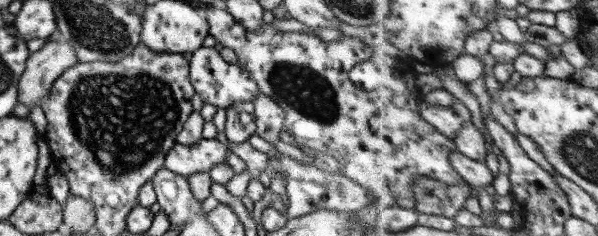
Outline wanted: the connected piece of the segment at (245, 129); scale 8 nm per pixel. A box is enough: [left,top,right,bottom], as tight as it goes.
[224,102,256,144]

